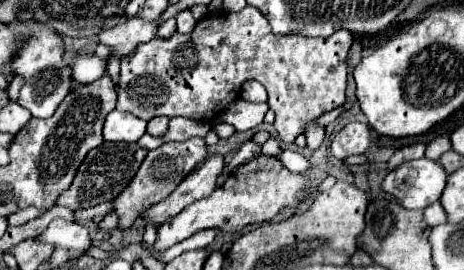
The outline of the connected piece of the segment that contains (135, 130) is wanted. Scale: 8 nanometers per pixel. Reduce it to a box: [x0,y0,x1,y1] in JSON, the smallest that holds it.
[103,111,147,141]

